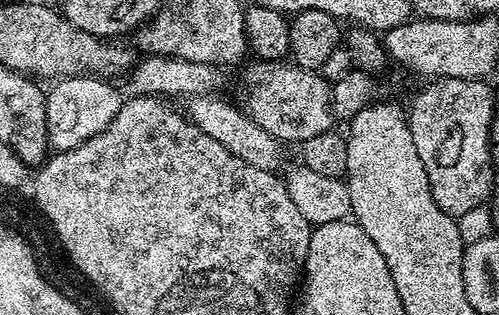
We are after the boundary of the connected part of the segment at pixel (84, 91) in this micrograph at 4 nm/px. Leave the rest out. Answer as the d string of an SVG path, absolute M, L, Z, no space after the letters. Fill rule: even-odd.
M81 74L63 77L45 93L47 134L49 145L55 151L74 149L82 142L88 141L94 134L100 133L116 116L118 110L124 107L127 100L125 91L118 88L114 96L106 98L107 81L101 77L91 77Z

